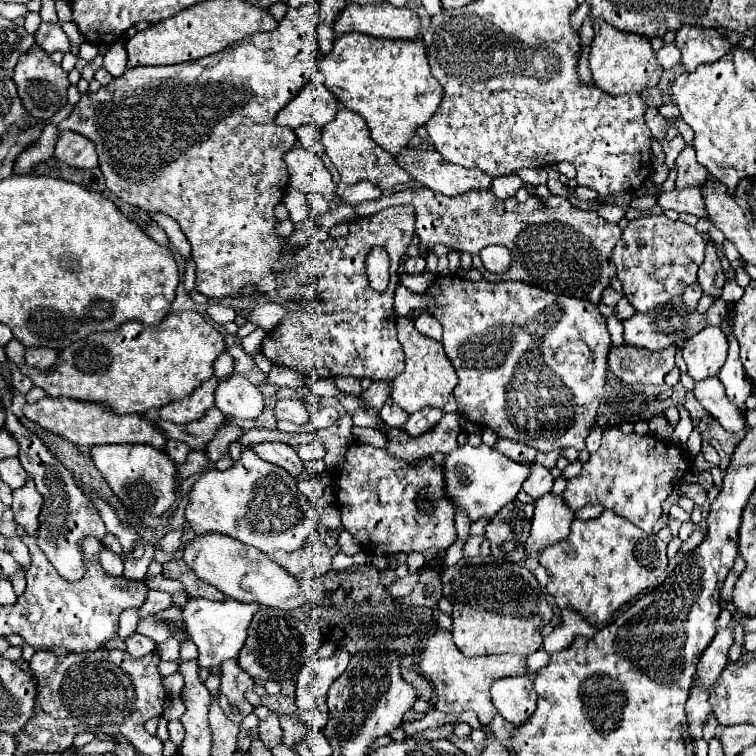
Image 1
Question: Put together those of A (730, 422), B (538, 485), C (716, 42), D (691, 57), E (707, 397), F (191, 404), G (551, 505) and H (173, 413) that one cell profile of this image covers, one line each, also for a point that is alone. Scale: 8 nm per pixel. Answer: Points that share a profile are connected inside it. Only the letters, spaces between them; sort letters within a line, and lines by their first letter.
A E
B
C D
F H
G

